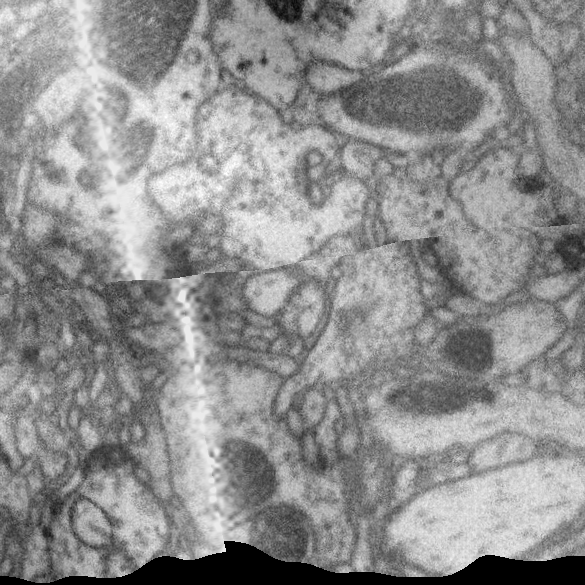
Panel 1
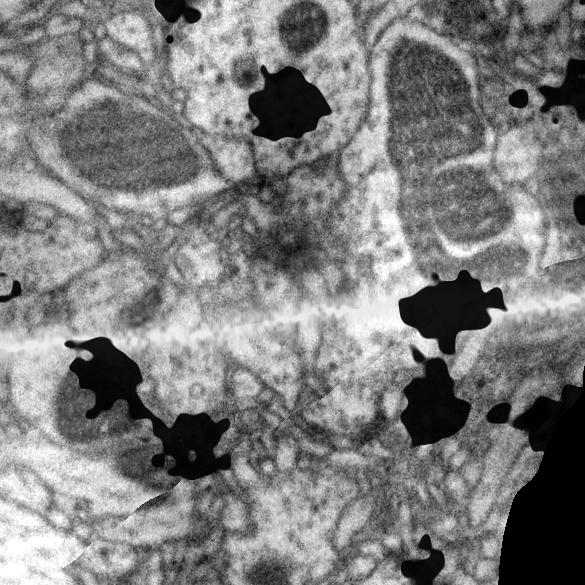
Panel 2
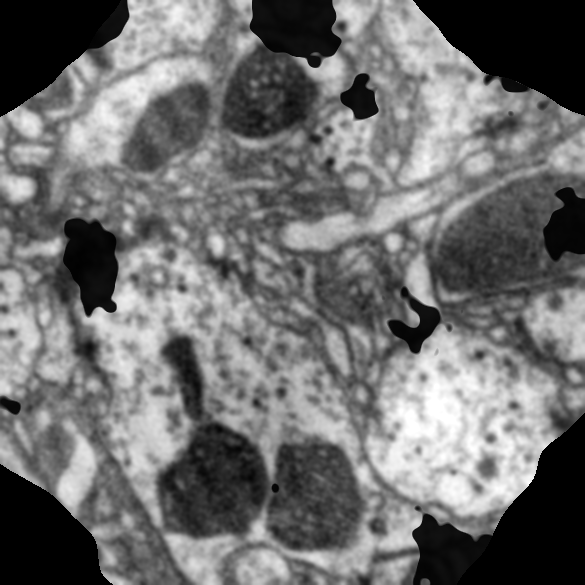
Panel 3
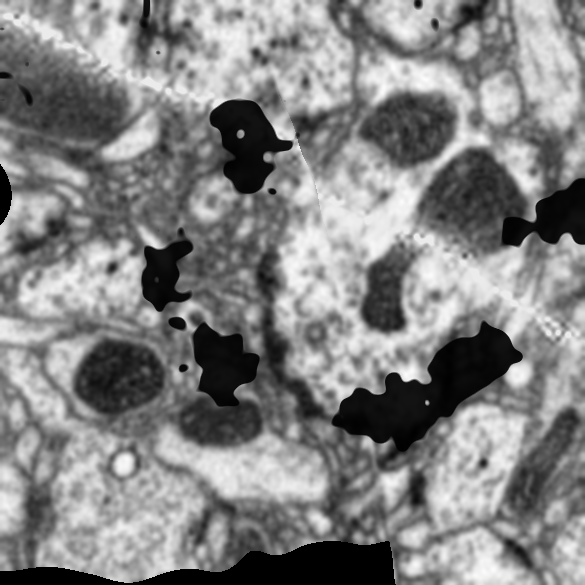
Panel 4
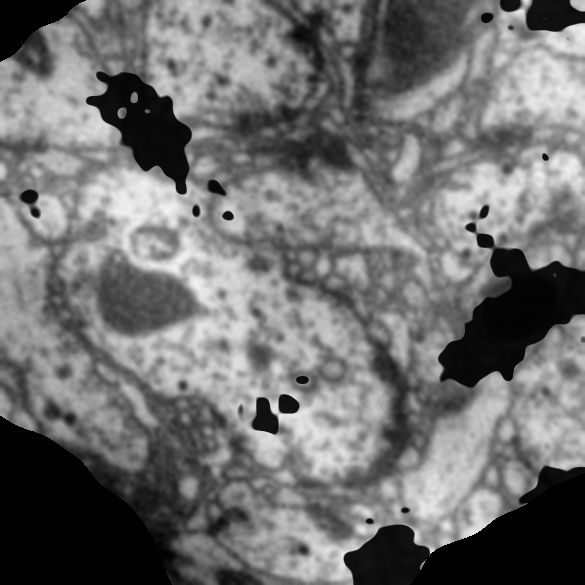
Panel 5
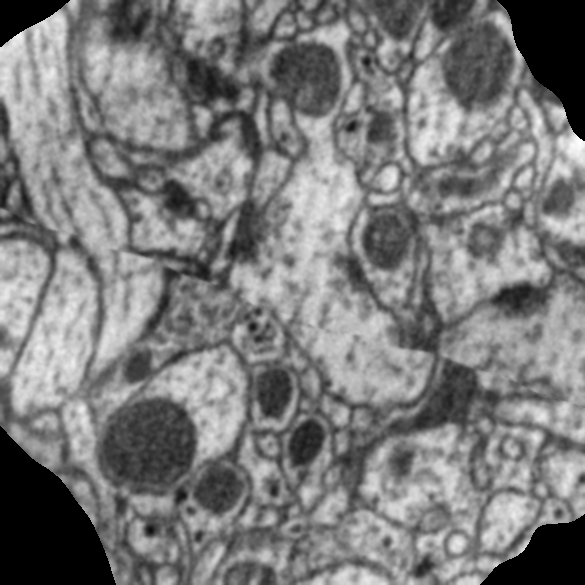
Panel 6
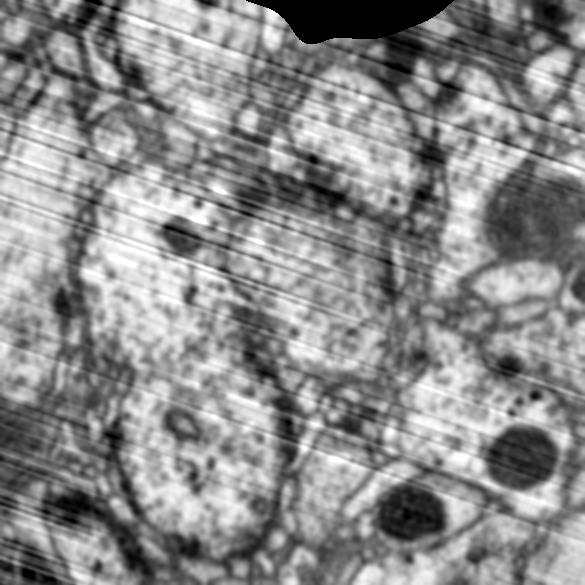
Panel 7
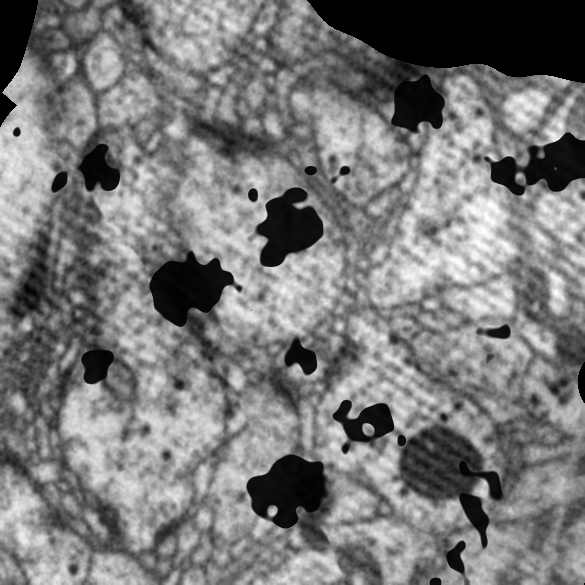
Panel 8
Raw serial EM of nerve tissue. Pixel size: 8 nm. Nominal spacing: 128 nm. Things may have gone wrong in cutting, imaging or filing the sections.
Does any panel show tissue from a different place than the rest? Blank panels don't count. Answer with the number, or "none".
6

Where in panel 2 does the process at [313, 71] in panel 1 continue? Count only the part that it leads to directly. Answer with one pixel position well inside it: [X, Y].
[234, 158]

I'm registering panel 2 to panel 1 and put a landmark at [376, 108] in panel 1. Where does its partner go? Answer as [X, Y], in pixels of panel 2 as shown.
[183, 163]

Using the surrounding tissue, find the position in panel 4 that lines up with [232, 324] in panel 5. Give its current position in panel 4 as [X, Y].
[386, 271]

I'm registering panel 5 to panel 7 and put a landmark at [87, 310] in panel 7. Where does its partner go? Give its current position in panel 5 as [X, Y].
[131, 361]

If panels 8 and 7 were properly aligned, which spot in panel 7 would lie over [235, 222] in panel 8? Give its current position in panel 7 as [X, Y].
[274, 259]

